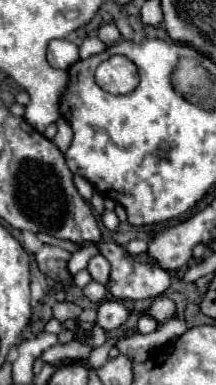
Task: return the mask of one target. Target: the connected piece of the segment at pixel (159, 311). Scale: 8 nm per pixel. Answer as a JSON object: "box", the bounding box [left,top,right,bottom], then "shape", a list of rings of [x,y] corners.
{"box":[147,296,175,324],"shape":[[[159,296],[157,300],[153,300],[153,304],[147,308],[147,312],[161,324],[167,318],[175,316],[175,302],[169,300],[169,298],[165,298],[165,296]]]}

